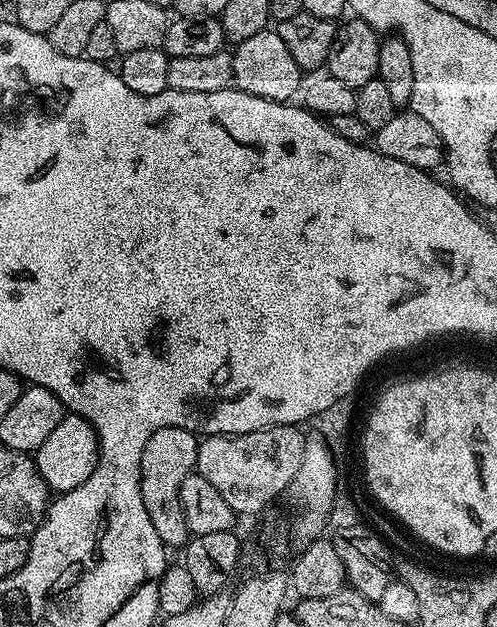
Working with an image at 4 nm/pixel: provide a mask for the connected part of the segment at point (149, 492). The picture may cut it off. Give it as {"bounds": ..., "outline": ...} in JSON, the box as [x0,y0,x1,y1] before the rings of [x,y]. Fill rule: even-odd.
{"bounds":[139,427,199,547],"outline":[[[163,427],[155,431],[155,435],[151,435],[151,439],[147,439],[143,447],[139,495],[143,499],[143,507],[147,507],[147,515],[151,515],[155,531],[159,531],[159,539],[166,547],[184,547],[189,544],[191,534],[183,515],[181,484],[189,473],[194,472],[198,444],[199,437],[196,433],[183,427]]]}

